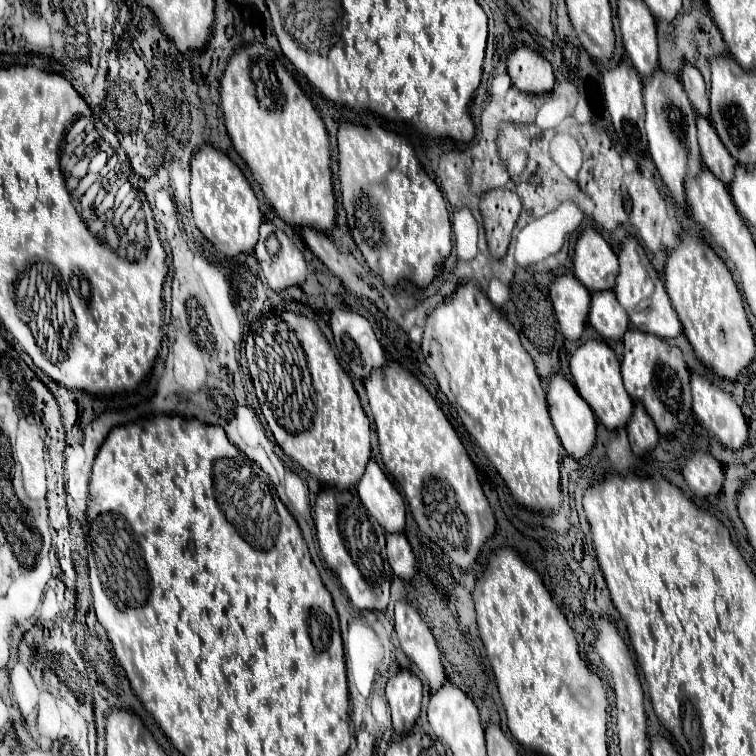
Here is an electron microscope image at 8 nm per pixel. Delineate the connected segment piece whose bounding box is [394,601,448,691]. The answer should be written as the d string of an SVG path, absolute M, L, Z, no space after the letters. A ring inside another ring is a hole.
M398 601L394 607L394 629L402 651L416 663L416 667L426 677L432 691L440 689L448 679L442 667L440 649L428 625L422 621L418 611L406 603Z

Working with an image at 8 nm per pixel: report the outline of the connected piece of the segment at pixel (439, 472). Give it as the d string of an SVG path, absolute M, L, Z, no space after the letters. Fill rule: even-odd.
M390 363L380 371L372 371L364 385L384 467L404 491L418 529L428 535L452 563L468 571L482 545L494 535L496 519L462 441L434 397L402 365Z

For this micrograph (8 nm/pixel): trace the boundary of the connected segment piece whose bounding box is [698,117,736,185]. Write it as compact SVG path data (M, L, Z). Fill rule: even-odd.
M698 117L698 143L706 169L710 169L724 185L730 185L734 179L736 161L726 151L726 147L722 147L714 125L706 117Z

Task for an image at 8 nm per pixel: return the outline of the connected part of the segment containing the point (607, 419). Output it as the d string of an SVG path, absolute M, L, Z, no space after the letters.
M590 339L590 341L582 343L574 351L574 355L570 357L570 373L574 379L576 391L590 405L590 409L594 411L594 415L598 417L598 421L606 429L618 429L618 427L624 427L628 423L634 403L622 385L620 361L616 359L614 351L604 341Z

